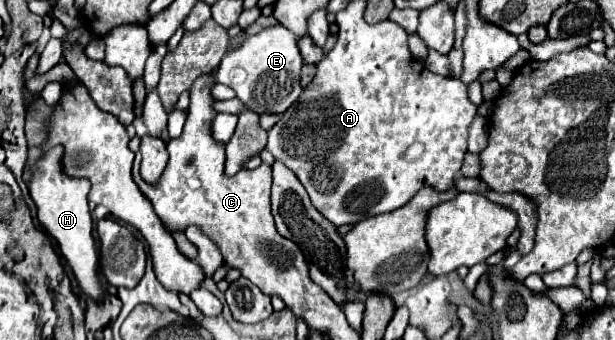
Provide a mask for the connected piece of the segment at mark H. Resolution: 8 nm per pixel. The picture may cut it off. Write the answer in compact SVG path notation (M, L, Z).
M61 146L49 148L39 154L37 166L33 166L33 182L29 182L31 198L37 206L37 220L59 242L59 250L71 266L81 290L91 298L103 298L101 284L97 280L97 246L93 240L93 220L89 214L87 194L91 188L89 178L73 178L65 174L61 166Z

